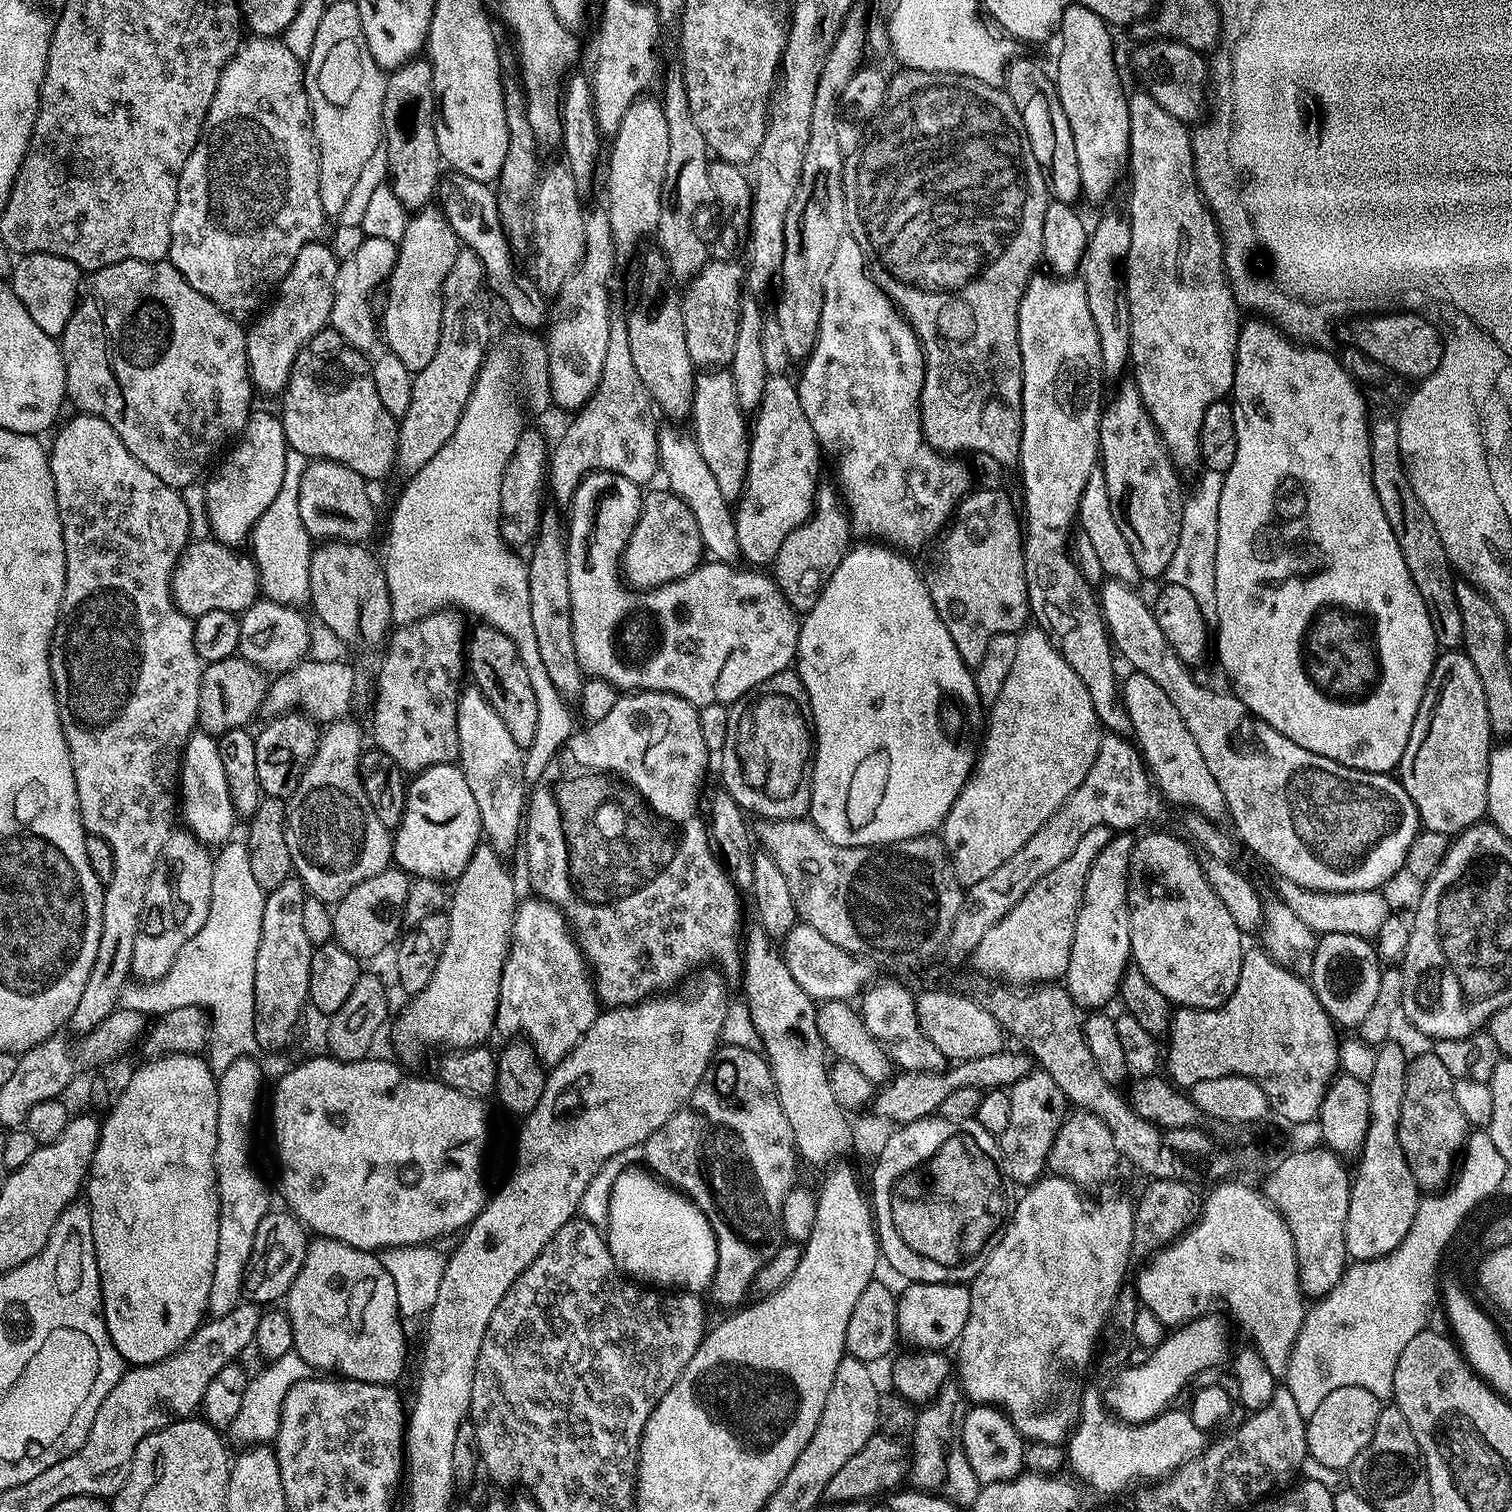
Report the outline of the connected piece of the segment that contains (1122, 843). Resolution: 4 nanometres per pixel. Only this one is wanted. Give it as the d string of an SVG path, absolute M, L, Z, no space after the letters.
M1114 834L1094 858L1090 874L1086 874L1086 890L1078 910L1074 946L1066 973L1066 987L1070 998L1081 1010L1100 1010L1117 999L1122 974L1130 966L1132 943L1128 907L1128 871L1132 847L1137 837L1132 834Z

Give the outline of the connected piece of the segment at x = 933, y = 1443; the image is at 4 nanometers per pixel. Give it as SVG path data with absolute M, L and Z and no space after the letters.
M957 1383L944 1384L935 1399L926 1404L918 1413L910 1436L912 1455L909 1465L909 1481L917 1491L931 1492L944 1496L961 1508L970 1508L982 1487L966 1458L961 1440L961 1426L969 1410L967 1396Z

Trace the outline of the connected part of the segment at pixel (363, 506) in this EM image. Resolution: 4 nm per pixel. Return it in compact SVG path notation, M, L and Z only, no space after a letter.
M314 460L303 465L300 482L296 486L298 494L298 514L308 535L320 542L346 540L349 542L367 541L367 536L376 528L376 512L372 509L372 496L368 493L369 481L354 470L333 460Z

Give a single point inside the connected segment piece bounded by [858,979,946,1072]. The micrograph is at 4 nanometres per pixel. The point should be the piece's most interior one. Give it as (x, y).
(888, 1011)

